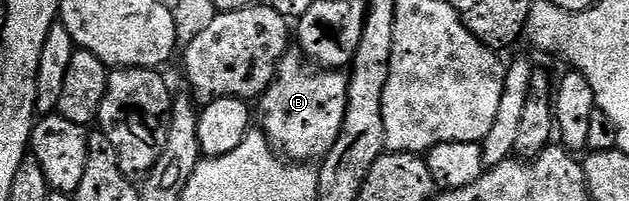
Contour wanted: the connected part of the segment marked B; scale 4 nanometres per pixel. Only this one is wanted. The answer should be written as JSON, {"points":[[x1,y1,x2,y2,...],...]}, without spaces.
{"points":[[289,50,280,60,276,79,259,97,258,128,281,157,292,162,319,162,338,142,346,118,348,76,303,62,299,51]]}

